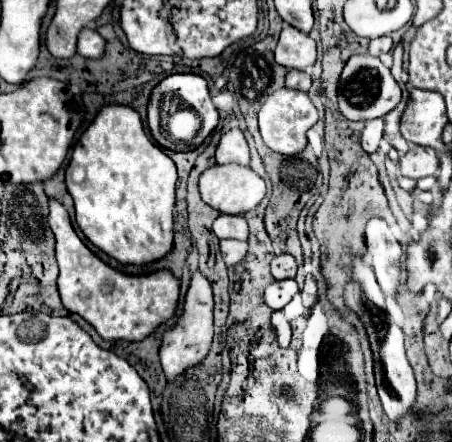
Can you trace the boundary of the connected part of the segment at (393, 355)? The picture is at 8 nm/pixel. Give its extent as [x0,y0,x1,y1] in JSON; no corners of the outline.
[376,324,416,420]

